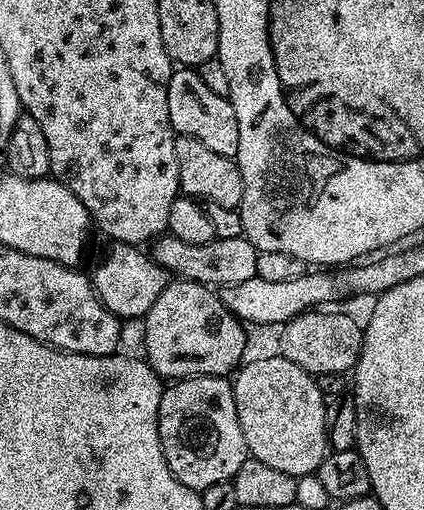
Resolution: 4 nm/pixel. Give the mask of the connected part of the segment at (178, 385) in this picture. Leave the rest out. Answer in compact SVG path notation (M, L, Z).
M189 376L168 383L159 407L159 437L171 473L182 484L196 490L230 481L249 458L245 434L241 434L241 422L237 418L235 389L227 376Z

